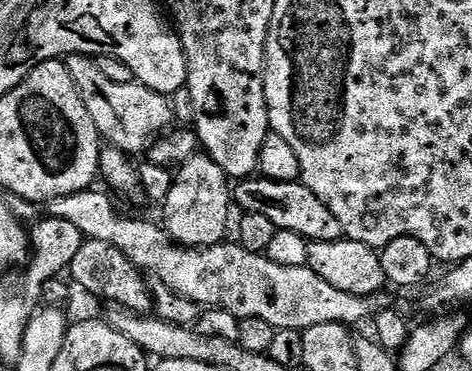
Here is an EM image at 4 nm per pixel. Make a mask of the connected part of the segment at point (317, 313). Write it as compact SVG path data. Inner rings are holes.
M86 190L76 192L63 198L55 198L48 201L48 215L54 220L66 220L72 222L81 232L82 236L101 242L111 242L117 250L123 250L127 258L136 268L148 274L154 281L162 280L171 291L193 304L202 304L202 309L221 309L242 320L243 318L263 318L271 322L271 326L286 328L287 330L299 330L304 332L311 326L323 326L324 324L343 324L354 326L364 320L371 321L377 318L381 312L394 307L393 300L388 296L388 291L382 290L370 296L359 294L347 294L347 290L338 290L331 286L331 282L323 282L319 274L311 267L279 266L271 262L268 256L259 253L251 253L241 243L222 242L213 244L210 248L187 248L177 243L160 223L152 224L149 220L132 220L129 216L120 216L113 205L114 197L108 191L93 192Z

